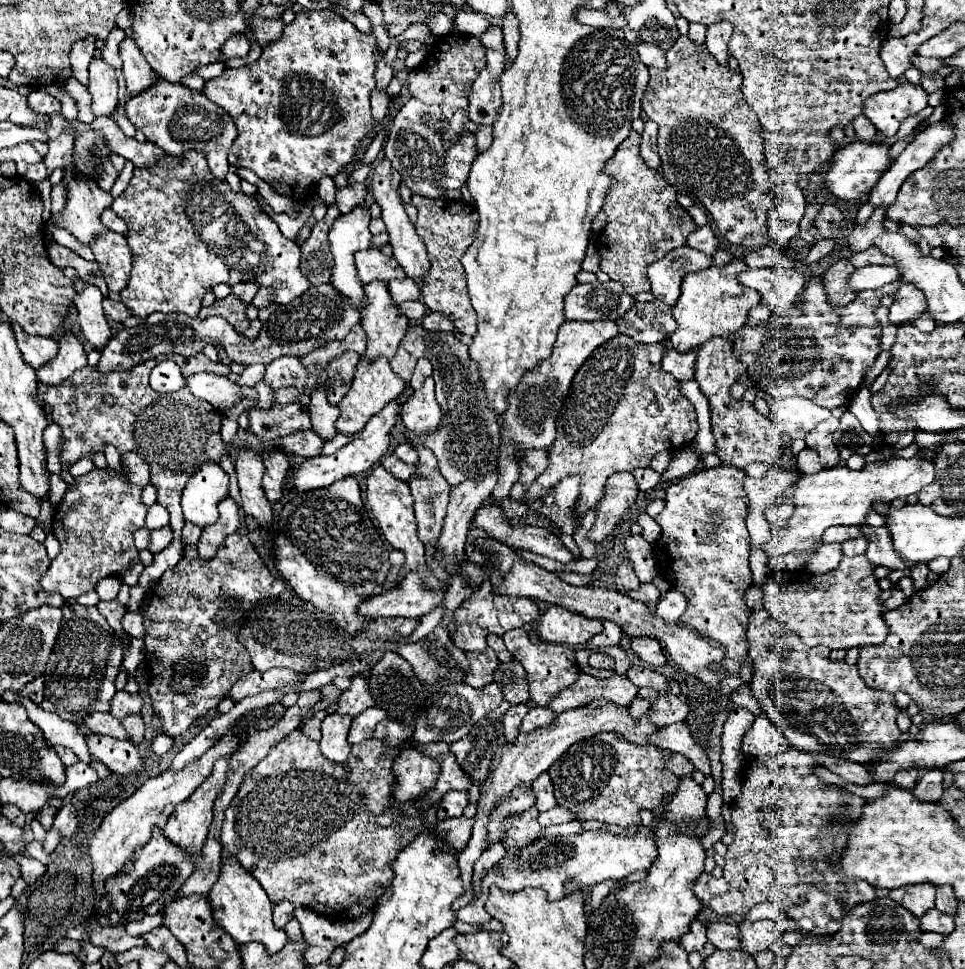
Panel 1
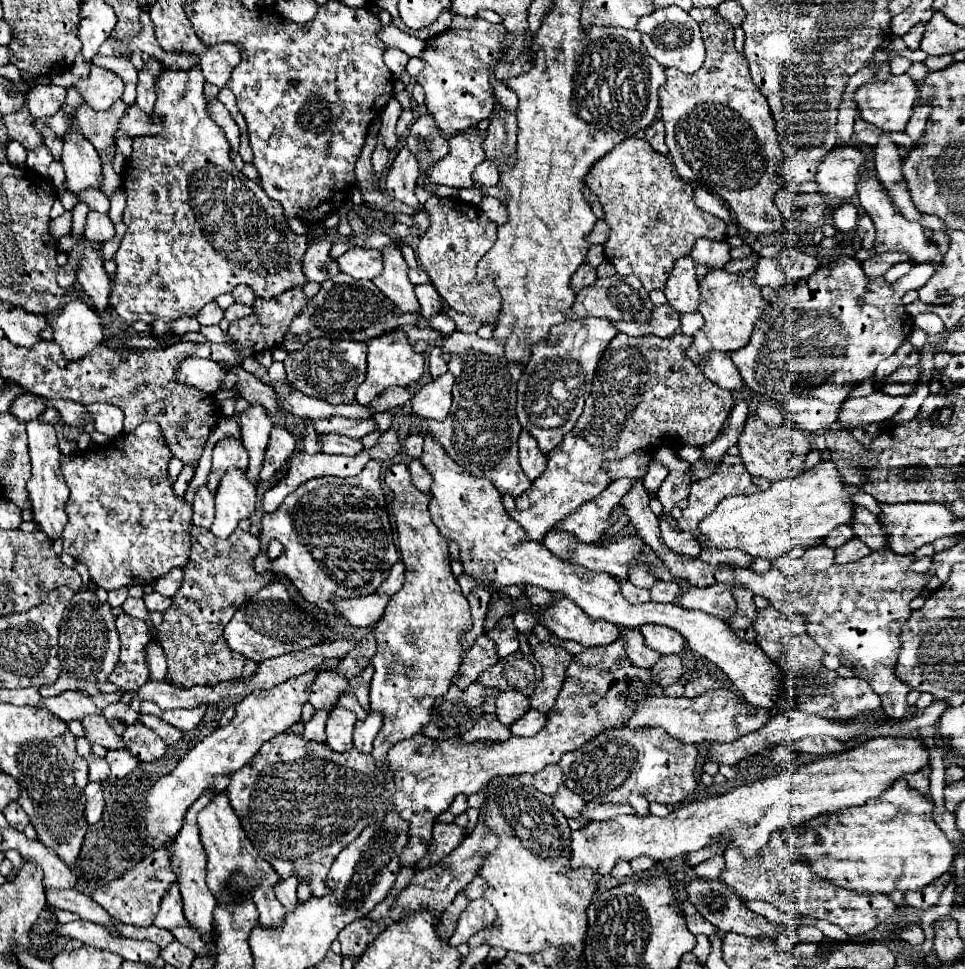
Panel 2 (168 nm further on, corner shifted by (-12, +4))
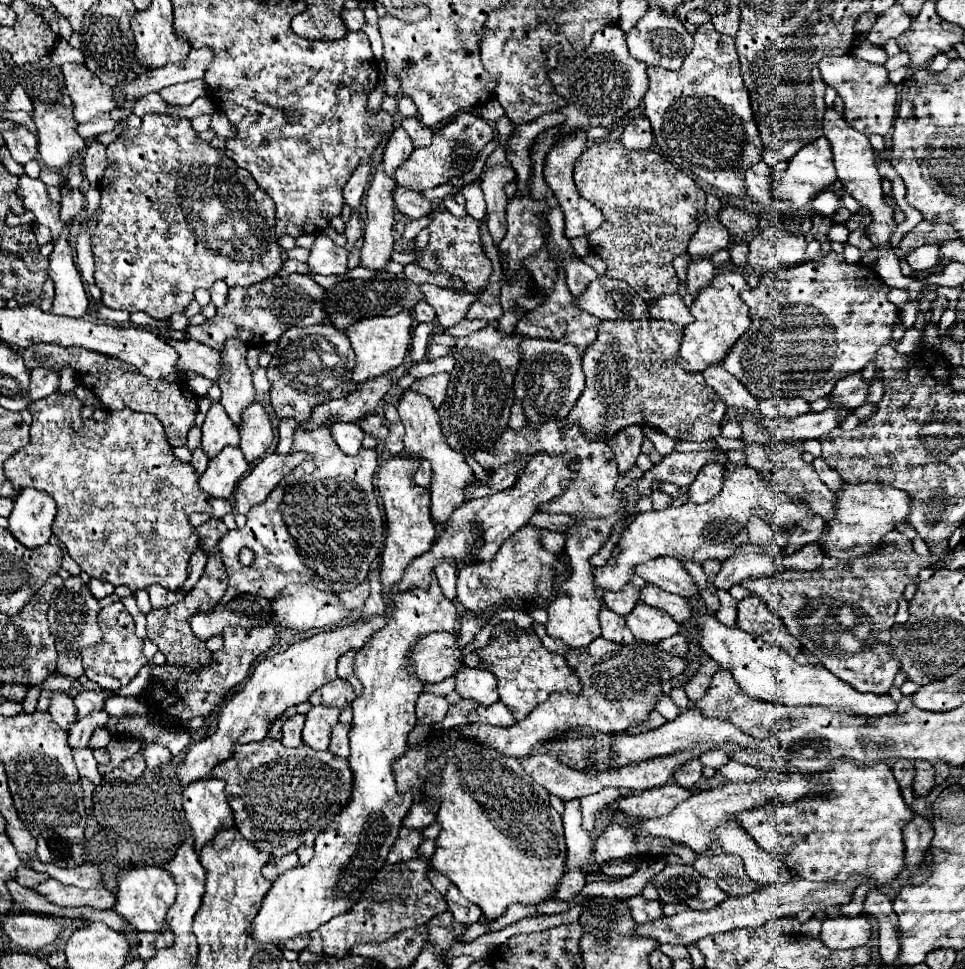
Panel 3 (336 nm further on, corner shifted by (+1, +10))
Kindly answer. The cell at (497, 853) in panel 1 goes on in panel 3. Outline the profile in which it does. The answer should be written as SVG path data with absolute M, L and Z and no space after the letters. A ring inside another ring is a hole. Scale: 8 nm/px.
M432 870L432 872L430 872L430 876L428 876L428 880L432 882L432 886L434 886L442 896L448 892L448 888L450 888L450 884L452 884L452 882L450 882L450 878L448 878L448 876L444 876L444 874L442 874L442 872L438 872L438 870Z

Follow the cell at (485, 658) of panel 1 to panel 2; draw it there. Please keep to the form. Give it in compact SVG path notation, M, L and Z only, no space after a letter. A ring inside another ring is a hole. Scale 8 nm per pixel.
M481 634L473 646L467 650L461 666L459 666L459 674L457 674L457 688L467 688L469 684L473 684L477 680L477 676L487 670L489 666L493 666L497 662L497 652L495 652L495 642L491 642L485 634Z

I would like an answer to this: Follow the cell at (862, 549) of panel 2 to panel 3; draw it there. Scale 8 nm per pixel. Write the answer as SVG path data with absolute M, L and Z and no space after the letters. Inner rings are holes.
M812 542L812 544L802 546L792 556L782 558L778 562L778 566L786 566L786 568L794 568L794 570L816 570L822 566L824 558L826 558L824 548L818 542Z

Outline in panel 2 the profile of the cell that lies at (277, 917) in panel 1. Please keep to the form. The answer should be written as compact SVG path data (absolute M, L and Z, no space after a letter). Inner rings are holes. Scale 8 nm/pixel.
M289 876L289 878L281 878L279 882L277 882L277 886L275 886L275 894L277 894L277 898L279 898L279 902L287 908L287 910L293 910L295 906L297 906L297 884L299 884L299 880L297 880L297 876Z

